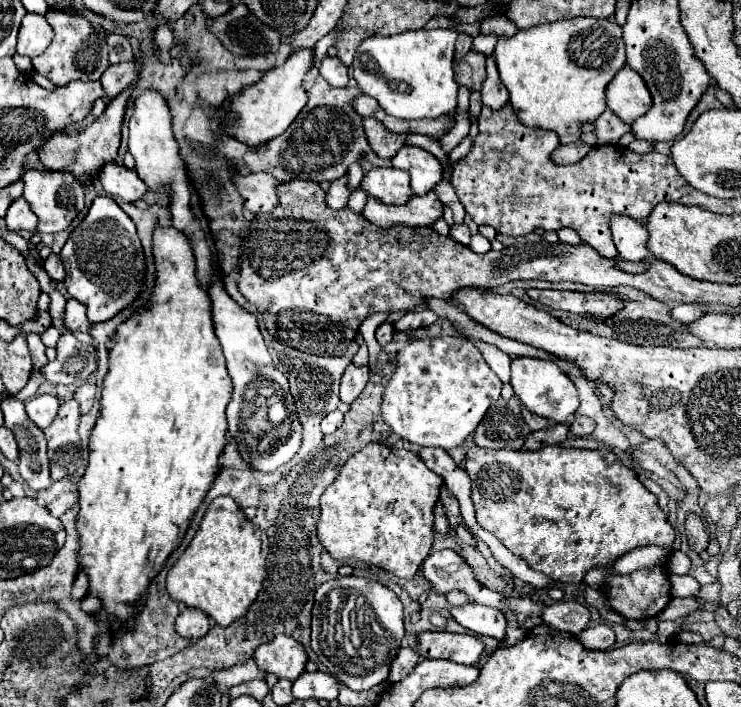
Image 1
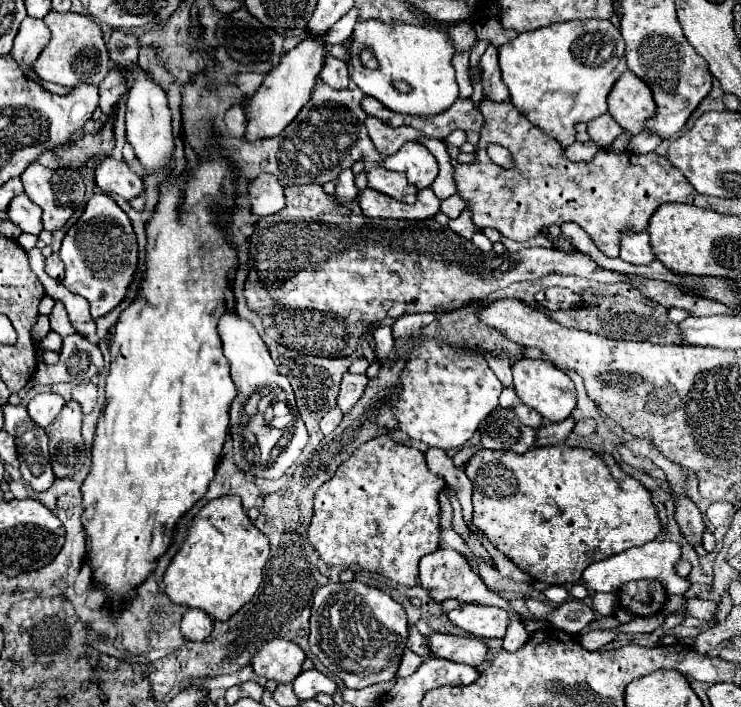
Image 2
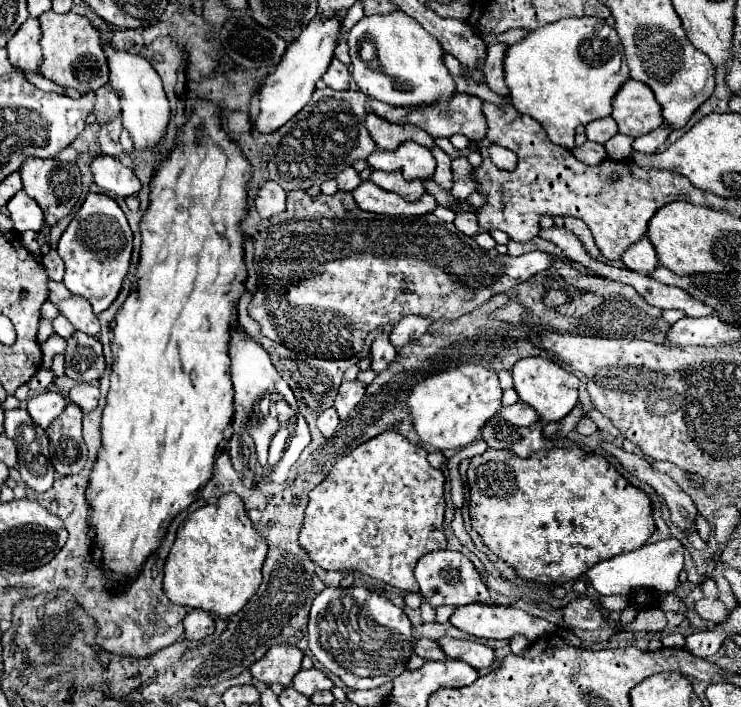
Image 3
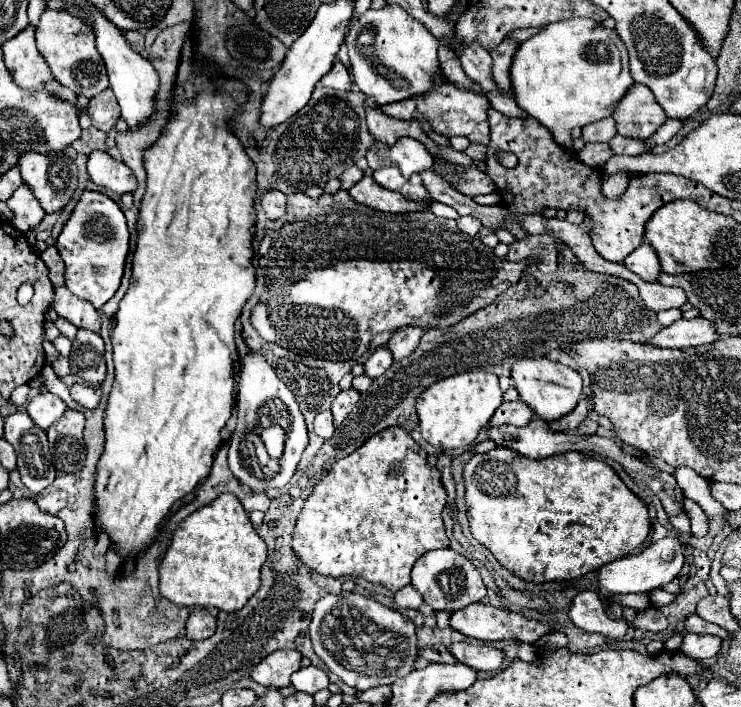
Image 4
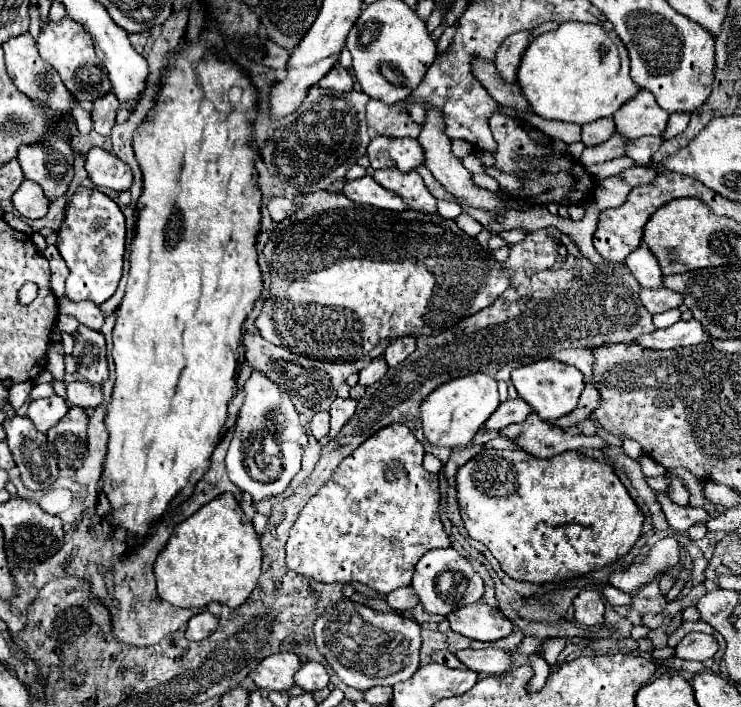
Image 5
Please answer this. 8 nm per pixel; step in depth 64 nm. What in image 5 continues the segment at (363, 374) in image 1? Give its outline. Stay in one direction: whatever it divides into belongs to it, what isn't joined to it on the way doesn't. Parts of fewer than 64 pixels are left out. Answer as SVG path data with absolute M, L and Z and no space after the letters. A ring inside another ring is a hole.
M336 398L334 404L330 406L330 432L326 436L326 440L334 440L338 436L338 432L342 430L342 426L352 418L354 414L354 408L356 408L356 402L352 398L348 400L342 400L342 398Z

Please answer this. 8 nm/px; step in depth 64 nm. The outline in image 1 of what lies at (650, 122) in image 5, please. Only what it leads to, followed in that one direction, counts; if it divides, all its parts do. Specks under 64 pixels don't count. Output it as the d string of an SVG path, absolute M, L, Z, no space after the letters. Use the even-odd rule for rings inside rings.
M628 66L614 76L606 92L606 102L608 108L626 124L634 124L636 118L652 108L652 98L642 76Z

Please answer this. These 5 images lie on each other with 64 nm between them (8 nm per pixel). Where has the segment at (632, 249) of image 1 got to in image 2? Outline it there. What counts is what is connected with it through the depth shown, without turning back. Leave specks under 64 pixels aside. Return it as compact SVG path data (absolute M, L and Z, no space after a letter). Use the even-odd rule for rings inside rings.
M640 232L640 234L628 234L624 236L622 244L620 244L620 258L624 262L630 264L650 264L656 256L652 252L652 246L648 242L648 234Z

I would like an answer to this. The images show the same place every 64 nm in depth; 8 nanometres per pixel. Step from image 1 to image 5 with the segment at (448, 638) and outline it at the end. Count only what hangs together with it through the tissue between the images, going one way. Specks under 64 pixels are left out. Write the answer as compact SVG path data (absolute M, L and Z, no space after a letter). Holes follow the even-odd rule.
M486 648L486 650L458 650L456 652L458 660L468 666L474 672L482 672L482 674L504 674L510 670L510 662L512 656L504 650L498 648Z

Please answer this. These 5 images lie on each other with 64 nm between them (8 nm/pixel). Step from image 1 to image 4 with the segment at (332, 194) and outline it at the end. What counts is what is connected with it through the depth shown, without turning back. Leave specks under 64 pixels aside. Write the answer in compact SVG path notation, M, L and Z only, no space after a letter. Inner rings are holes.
M352 166L352 168L348 168L342 176L340 176L340 182L342 182L342 188L346 190L346 188L350 188L352 184L356 184L358 180L362 180L362 176L364 176L364 172L358 168L358 166Z

